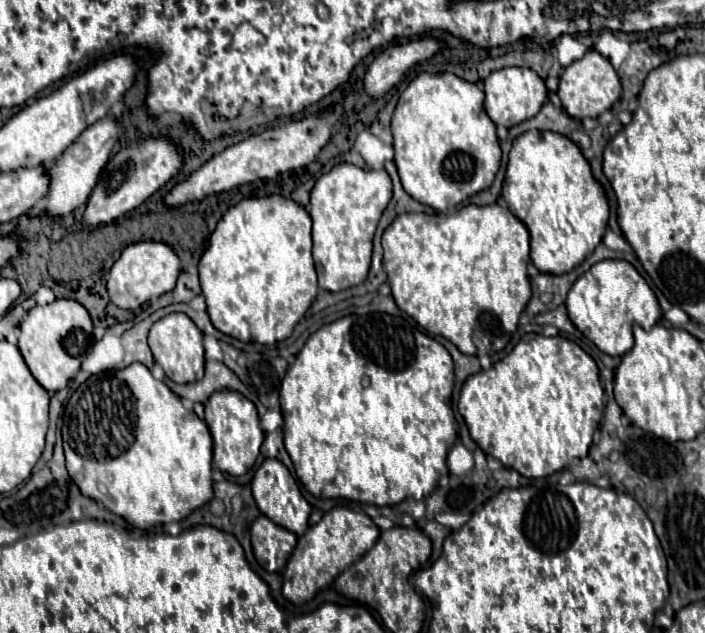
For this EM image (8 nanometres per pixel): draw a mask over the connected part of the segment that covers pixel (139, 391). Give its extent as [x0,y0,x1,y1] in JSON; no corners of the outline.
[62,364,212,530]

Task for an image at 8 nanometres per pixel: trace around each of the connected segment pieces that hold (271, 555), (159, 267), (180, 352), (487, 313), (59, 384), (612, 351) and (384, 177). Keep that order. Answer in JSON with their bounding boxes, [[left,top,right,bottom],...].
[[250,516,296,572],[106,242,180,310],[148,312,204,384],[382,204,530,354],[18,300,92,392],[566,260,662,356],[310,164,392,292]]

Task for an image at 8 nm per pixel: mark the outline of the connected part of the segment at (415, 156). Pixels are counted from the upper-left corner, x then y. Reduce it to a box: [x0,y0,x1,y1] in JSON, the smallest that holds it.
[392,72,502,212]

